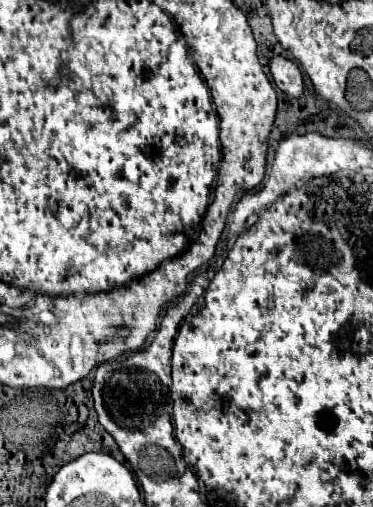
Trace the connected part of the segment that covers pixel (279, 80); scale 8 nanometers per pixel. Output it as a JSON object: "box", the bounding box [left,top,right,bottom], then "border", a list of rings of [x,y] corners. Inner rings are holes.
{"box":[269,57,303,99],"border":[[[273,57],[269,69],[275,85],[291,99],[299,99],[303,95],[303,75],[293,61],[287,61],[285,57]]]}

